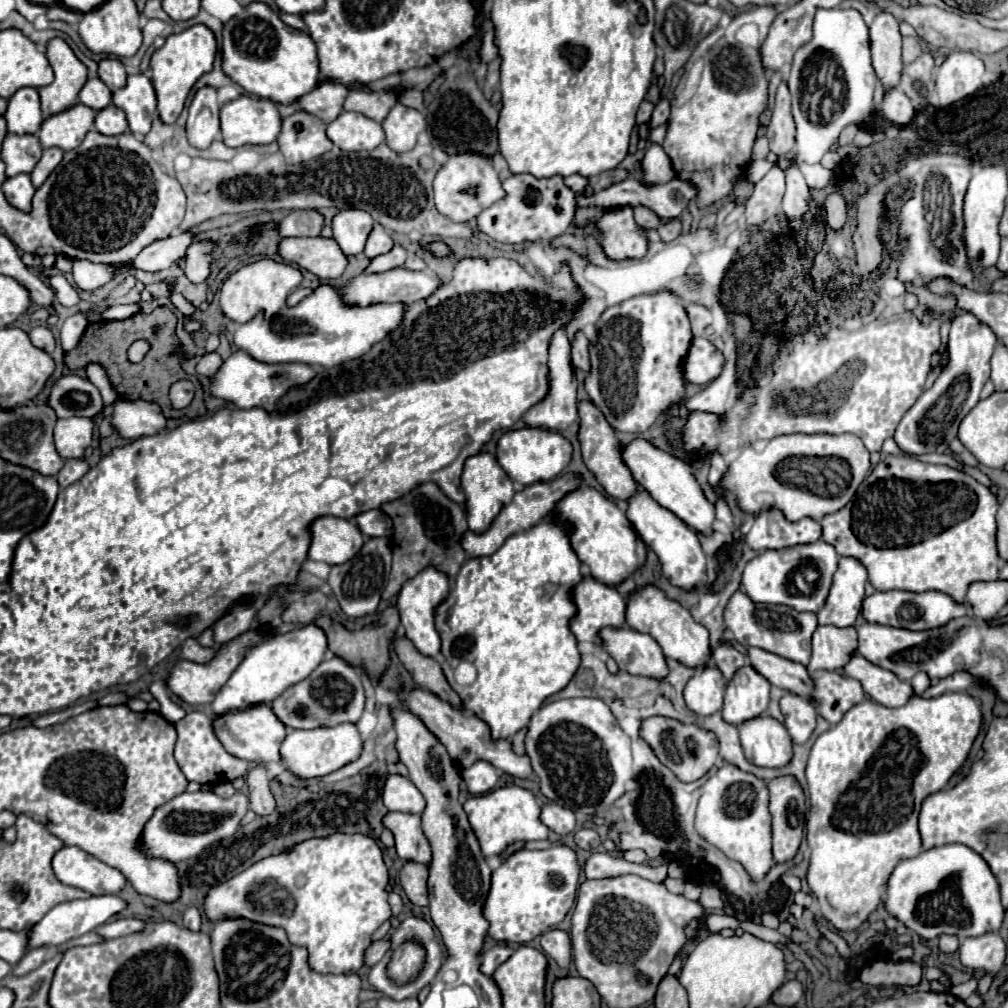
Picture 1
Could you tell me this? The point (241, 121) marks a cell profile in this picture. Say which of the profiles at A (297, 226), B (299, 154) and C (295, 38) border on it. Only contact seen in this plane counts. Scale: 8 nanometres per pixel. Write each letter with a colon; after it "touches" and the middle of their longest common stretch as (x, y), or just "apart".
A: apart
B: touches (280, 129)
C: touches (261, 98)

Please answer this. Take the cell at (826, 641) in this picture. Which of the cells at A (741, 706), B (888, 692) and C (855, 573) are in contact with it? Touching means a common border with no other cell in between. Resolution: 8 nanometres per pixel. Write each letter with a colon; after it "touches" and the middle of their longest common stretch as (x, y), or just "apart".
A: apart
B: touches (848, 661)
C: touches (836, 626)

